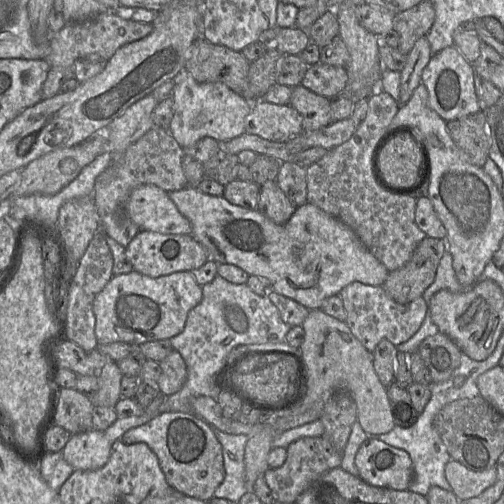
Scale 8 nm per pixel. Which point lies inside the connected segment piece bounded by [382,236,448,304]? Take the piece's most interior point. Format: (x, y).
(405, 284)

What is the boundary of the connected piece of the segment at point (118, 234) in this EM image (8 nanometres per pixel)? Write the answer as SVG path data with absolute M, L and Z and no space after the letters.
M154 126L123 154L112 155L112 163L95 181L92 198L100 220L100 230L106 236L126 247L141 230L129 217L127 204L133 189L140 185L152 184L166 192L186 188L188 181L182 169L184 150L167 128Z

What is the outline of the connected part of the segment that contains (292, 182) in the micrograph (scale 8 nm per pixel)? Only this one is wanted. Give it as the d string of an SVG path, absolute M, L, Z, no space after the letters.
M293 161L281 162L276 178L277 185L290 200L299 207L307 202L307 168Z

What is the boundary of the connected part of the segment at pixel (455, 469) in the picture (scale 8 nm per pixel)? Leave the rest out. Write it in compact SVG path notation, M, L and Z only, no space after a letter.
M451 459L445 465L445 477L452 492L461 501L476 497L492 486L497 478L497 469L473 471Z

